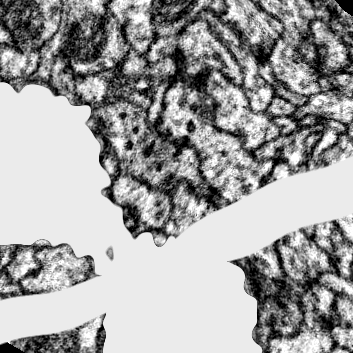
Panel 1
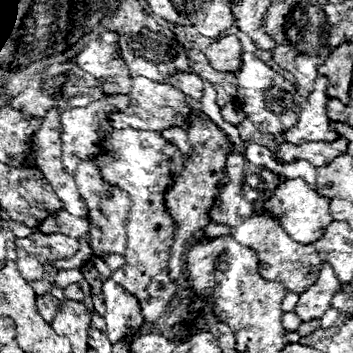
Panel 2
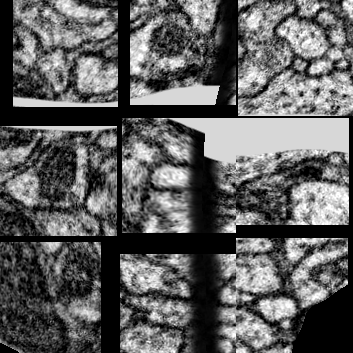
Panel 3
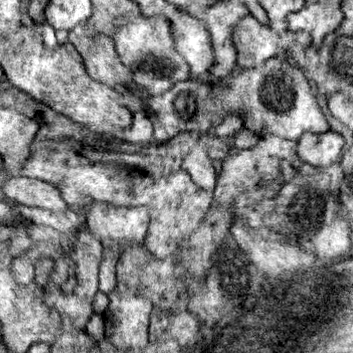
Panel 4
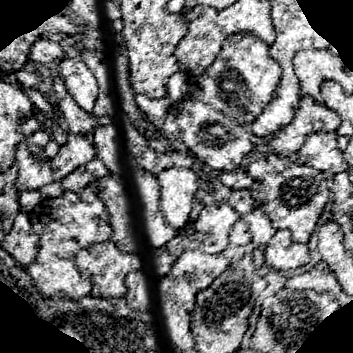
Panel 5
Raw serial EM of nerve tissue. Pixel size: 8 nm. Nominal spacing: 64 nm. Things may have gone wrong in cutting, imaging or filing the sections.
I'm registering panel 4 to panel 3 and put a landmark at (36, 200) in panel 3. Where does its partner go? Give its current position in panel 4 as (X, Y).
(316, 250)

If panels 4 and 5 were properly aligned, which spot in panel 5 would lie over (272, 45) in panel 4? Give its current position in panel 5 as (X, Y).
(328, 166)

